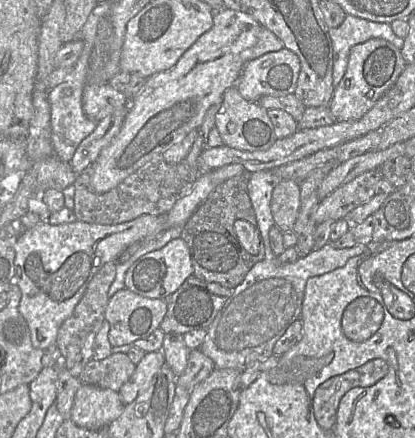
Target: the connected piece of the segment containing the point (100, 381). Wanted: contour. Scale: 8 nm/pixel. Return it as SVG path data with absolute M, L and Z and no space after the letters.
M114 353L102 360L91 359L79 379L82 384L119 391L135 372L127 353Z

